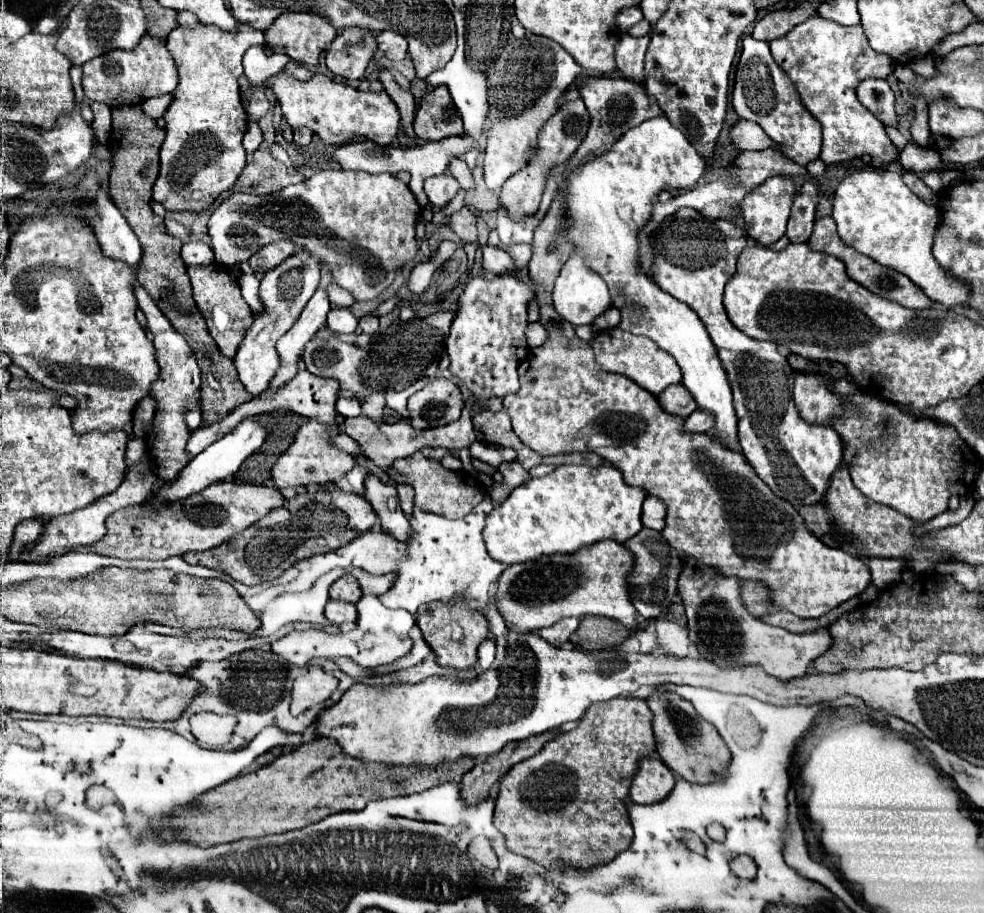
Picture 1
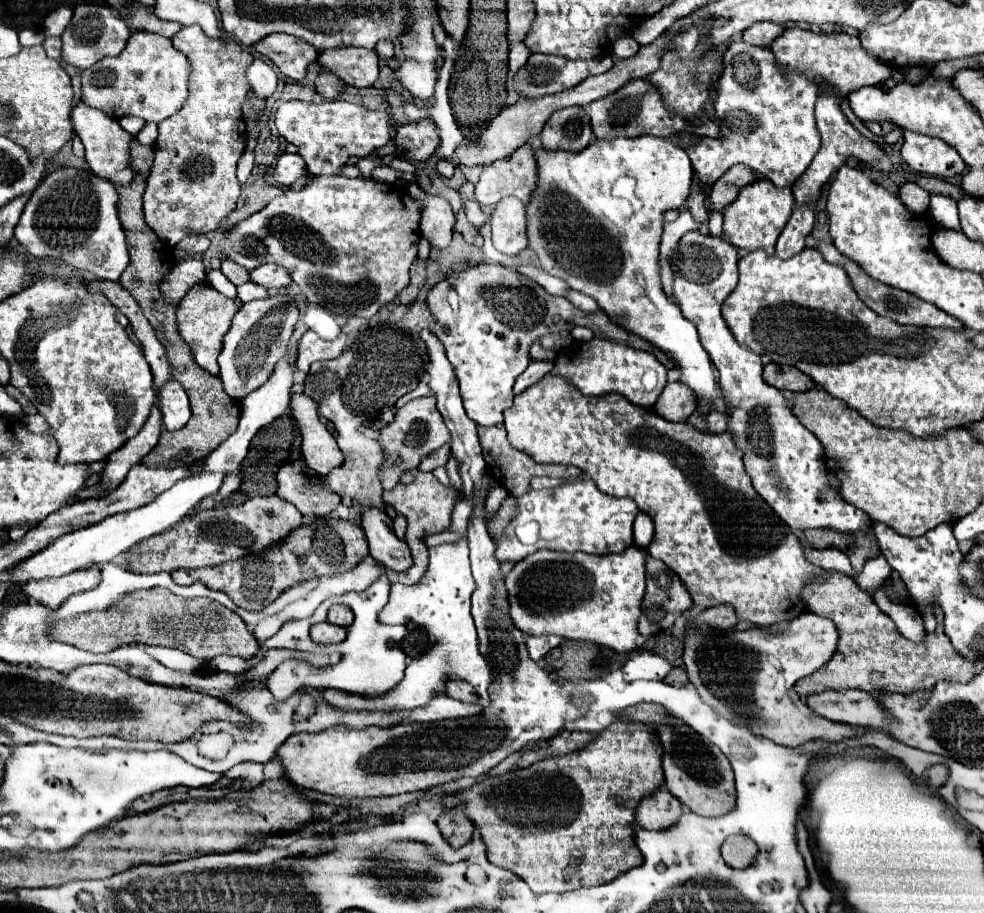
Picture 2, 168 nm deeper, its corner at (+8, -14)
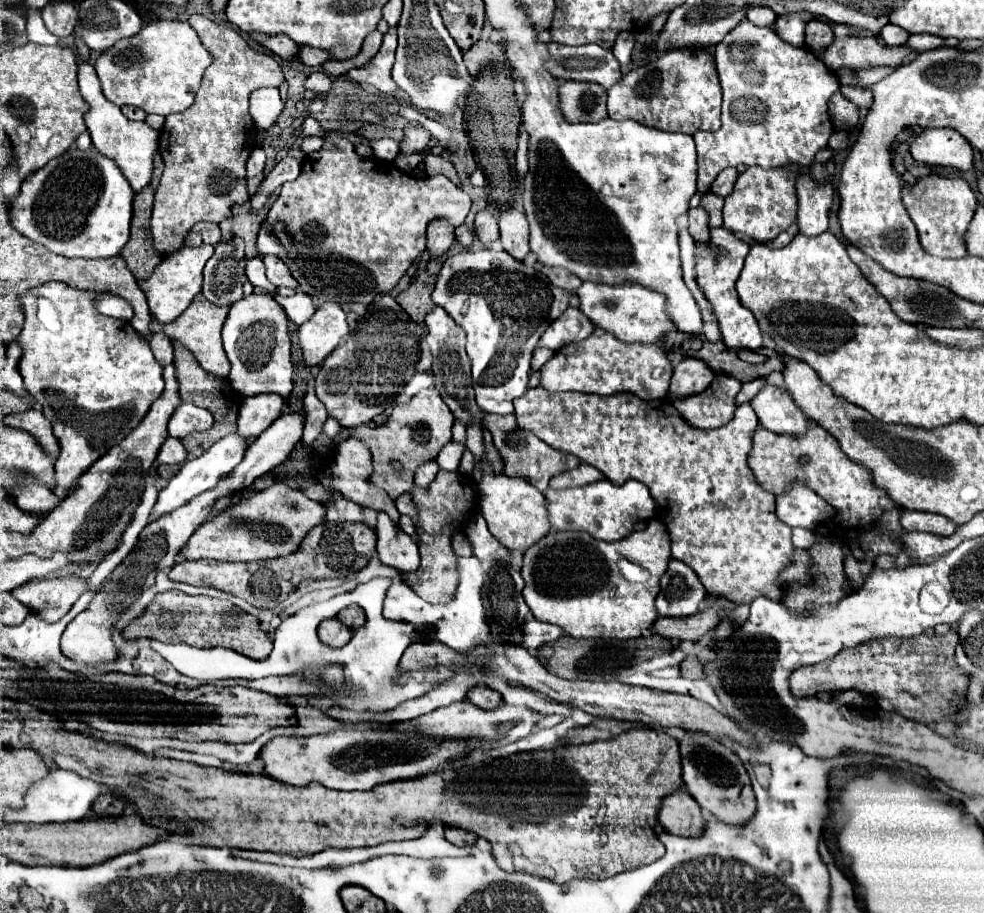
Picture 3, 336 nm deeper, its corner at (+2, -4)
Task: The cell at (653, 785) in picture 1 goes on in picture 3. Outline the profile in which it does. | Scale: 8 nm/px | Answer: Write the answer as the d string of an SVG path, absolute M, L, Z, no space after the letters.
M683 789L663 799L663 807L659 811L659 823L665 827L665 831L679 837L701 837L705 831L705 819L701 815L701 807Z

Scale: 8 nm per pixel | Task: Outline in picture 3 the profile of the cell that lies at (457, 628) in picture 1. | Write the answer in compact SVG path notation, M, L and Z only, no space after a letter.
M475 687L469 693L469 701L481 709L497 709L503 703L503 697L489 687Z

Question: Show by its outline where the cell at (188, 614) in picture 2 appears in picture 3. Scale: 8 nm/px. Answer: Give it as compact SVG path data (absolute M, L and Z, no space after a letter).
M165 591L155 597L147 611L135 619L127 629L129 639L159 639L163 643L187 643L193 647L229 647L251 659L267 659L273 643L269 635L259 627L259 619L241 611L225 599L211 597L191 597L179 591Z

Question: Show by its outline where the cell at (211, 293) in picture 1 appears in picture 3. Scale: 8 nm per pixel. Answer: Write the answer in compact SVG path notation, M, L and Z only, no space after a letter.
M201 293L193 299L193 303L185 309L183 315L179 315L175 321L171 323L159 323L157 319L151 319L151 333L159 333L163 331L171 341L179 341L185 349L189 349L193 353L193 357L199 361L199 365L213 373L215 377L227 377L229 375L229 359L223 351L223 345L221 345L221 327L223 327L223 321L227 317L227 311L229 309L219 309L219 307L213 307L205 297L201 297Z

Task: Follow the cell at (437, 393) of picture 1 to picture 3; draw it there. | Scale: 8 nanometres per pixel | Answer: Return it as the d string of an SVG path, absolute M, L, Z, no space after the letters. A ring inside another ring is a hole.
M431 387L431 389L423 389L409 403L397 405L393 409L391 417L383 425L379 425L379 427L361 425L355 429L349 429L349 433L351 433L351 437L361 439L369 447L369 451L373 455L371 481L377 487L385 489L385 493L395 501L401 493L411 489L415 469L427 461L437 459L437 453L441 451L441 447L451 441L453 421L455 421L455 417L449 411L449 407L445 405L445 401L441 399L439 391L435 387ZM391 461L401 461L403 471L395 471L391 467Z

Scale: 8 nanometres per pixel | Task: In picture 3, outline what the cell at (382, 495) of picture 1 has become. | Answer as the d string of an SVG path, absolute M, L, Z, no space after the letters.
M379 513L375 531L377 531L377 553L383 565L389 565L401 573L411 573L419 567L417 543L405 533L397 537L397 525L387 517L387 513Z

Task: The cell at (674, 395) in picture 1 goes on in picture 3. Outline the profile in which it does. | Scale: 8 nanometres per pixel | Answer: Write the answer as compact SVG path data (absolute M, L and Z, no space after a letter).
M685 357L681 359L675 369L673 369L673 379L671 379L671 397L685 397L685 395L695 395L707 389L707 385L713 381L715 373L709 365L705 365L701 359L695 357Z

